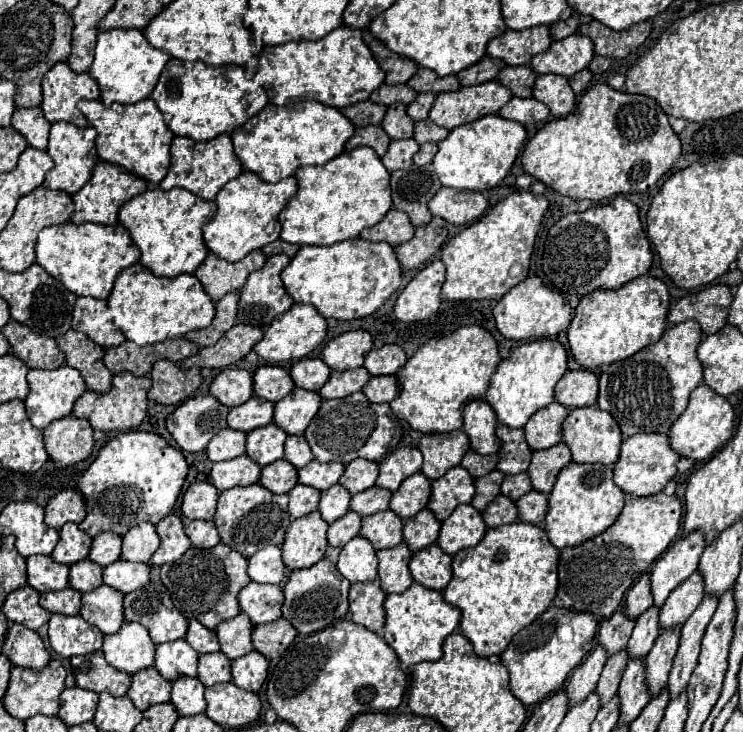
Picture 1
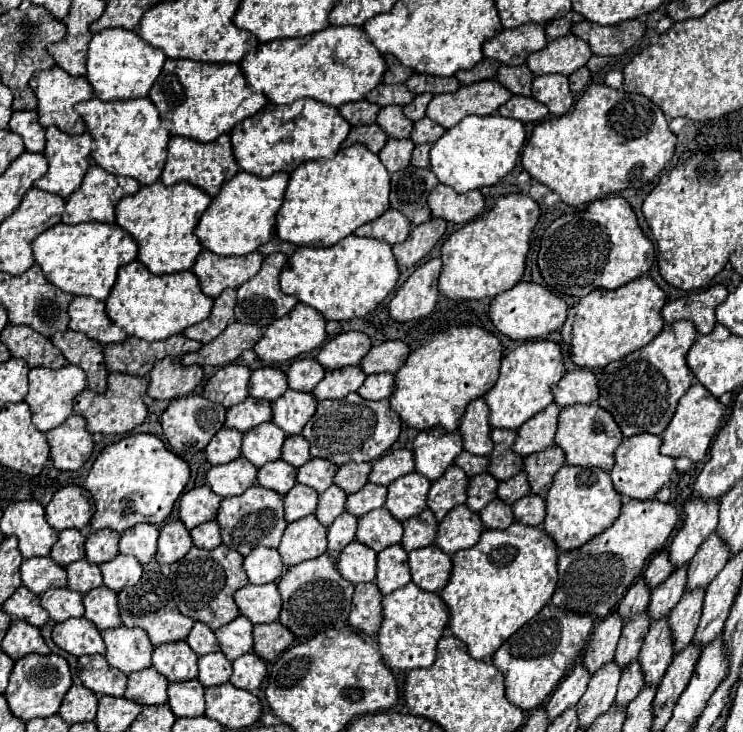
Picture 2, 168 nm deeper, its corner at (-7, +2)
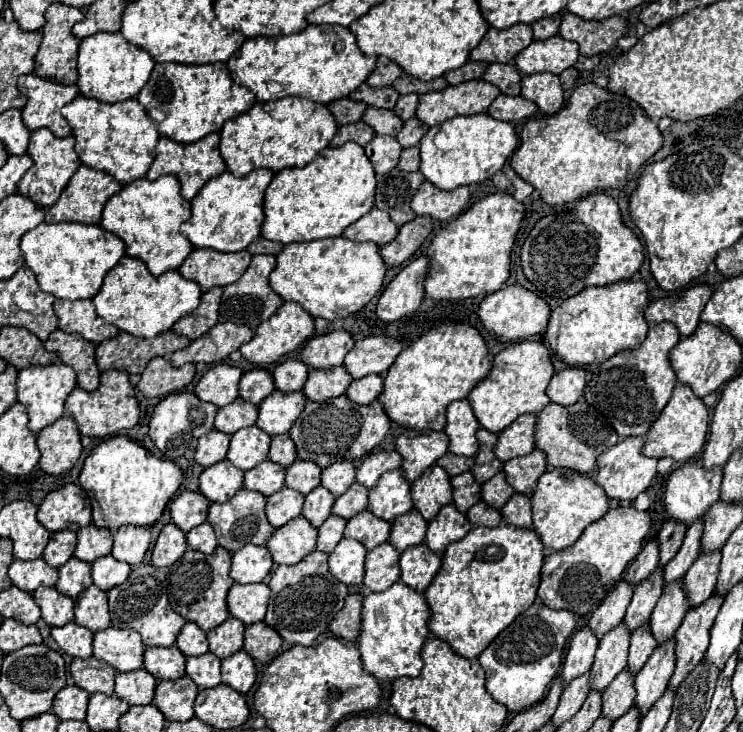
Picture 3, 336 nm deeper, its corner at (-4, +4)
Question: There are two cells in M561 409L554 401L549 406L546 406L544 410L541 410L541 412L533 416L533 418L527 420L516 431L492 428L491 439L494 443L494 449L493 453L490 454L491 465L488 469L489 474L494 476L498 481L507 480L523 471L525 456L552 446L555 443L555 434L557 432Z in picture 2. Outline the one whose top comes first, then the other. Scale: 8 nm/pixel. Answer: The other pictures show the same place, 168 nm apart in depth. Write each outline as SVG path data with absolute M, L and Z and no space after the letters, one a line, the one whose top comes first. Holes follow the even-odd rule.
M554 401L533 418L527 420L525 424L522 424L516 430L518 436L517 440L515 440L515 445L513 445L515 452L525 457L528 454L534 454L552 446L555 443L561 409Z
M491 429L494 449L490 454L491 465L488 472L498 481L507 480L523 471L524 457L513 449L517 436L518 432L515 430Z

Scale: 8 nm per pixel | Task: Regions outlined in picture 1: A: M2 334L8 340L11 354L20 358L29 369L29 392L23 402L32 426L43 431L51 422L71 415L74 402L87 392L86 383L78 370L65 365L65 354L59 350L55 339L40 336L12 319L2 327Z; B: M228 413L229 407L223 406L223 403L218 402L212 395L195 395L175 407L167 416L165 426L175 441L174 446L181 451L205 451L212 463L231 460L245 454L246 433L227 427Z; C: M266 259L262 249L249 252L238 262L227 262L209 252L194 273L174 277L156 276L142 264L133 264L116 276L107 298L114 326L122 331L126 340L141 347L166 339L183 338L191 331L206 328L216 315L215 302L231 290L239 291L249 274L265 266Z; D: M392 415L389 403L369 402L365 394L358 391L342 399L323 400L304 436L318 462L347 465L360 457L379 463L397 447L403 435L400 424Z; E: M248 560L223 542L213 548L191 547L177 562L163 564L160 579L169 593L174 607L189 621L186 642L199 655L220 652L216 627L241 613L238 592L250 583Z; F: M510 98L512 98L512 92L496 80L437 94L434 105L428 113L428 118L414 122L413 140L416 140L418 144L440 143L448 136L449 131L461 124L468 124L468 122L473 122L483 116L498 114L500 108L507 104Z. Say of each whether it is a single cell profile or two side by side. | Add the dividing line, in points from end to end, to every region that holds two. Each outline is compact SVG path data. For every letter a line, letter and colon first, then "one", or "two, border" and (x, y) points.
A: two, border (64, 365), (51, 369), (29, 369)
B: two, border (226, 427), (223, 427), (207, 443), (204, 448), (205, 450)
C: two, border (194, 273), (193, 275), (214, 303)
D: one
E: two, border (189, 621), (196, 619), (206, 627), (214, 630)
F: two, border (427, 118), (438, 125), (449, 130)

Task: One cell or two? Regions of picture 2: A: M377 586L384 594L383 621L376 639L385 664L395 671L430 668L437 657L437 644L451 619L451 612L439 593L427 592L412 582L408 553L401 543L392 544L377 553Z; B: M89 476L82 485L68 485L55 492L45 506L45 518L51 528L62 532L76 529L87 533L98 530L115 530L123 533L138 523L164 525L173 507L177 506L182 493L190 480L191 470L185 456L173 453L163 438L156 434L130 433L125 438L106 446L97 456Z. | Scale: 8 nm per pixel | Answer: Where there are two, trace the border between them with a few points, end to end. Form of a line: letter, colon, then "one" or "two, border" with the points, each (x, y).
A: two, border (411, 582), (409, 581), (405, 585), (384, 595)
B: two, border (81, 486), (91, 496), (94, 506), (94, 511), (88, 521), (86, 531)

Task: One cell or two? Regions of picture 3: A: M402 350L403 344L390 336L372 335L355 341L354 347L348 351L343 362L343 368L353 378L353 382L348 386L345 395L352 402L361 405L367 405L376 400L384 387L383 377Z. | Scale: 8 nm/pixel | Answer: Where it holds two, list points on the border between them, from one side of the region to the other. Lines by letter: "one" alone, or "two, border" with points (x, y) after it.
A: two, border (383, 376), (378, 373), (369, 373), (366, 376), (353, 380)

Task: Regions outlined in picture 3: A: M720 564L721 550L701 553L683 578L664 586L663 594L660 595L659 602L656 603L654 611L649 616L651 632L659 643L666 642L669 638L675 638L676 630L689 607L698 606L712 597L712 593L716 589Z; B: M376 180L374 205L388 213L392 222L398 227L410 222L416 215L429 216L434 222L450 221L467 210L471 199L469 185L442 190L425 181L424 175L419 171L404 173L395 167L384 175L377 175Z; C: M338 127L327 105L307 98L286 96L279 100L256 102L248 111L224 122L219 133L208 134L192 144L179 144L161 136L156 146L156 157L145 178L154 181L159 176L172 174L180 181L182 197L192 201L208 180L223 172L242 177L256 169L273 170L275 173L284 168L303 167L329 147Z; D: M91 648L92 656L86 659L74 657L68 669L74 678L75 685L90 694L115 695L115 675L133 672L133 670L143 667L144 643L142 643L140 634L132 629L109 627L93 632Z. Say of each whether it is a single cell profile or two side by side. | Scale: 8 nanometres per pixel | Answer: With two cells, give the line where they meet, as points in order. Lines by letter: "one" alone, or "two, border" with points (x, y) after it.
A: two, border (683, 578), (683, 590), (689, 606)
B: two, border (425, 181), (409, 200), (409, 206), (417, 214)
C: two, border (219, 133), (219, 154), (227, 171)
D: two, border (92, 655), (106, 661), (117, 672)

